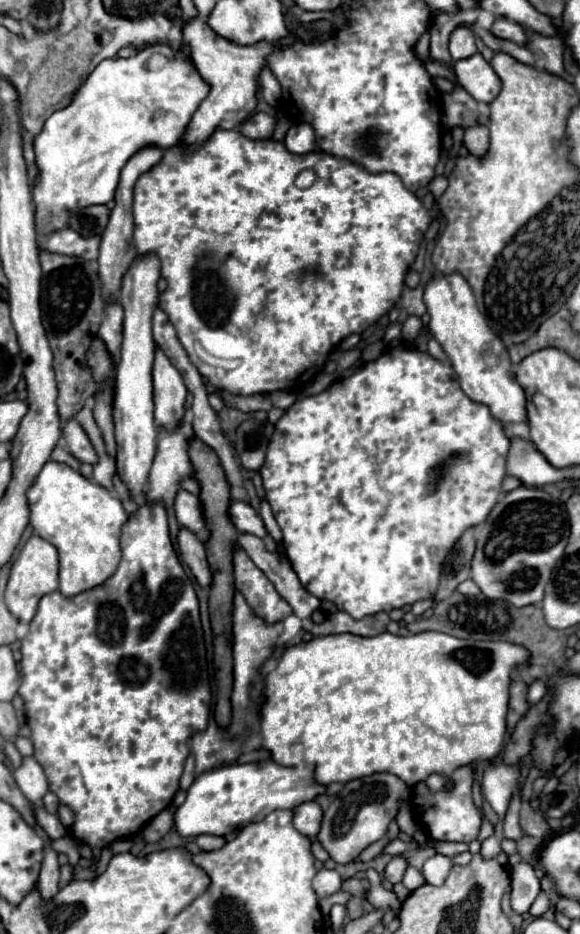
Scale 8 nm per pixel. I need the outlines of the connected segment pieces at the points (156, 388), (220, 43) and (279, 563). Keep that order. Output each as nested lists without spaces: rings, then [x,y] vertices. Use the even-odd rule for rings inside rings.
[[[157,346],[153,362],[153,402],[155,402],[155,422],[157,426],[177,424],[183,418],[187,388],[179,370],[171,364],[167,354]]]
[[[201,16],[191,20],[189,24],[183,24],[181,28],[183,28],[183,40],[191,46],[191,58],[195,62],[195,68],[211,88],[177,142],[177,146],[189,154],[195,152],[201,144],[205,144],[215,130],[235,130],[239,124],[247,120],[249,114],[255,112],[261,70],[267,66],[269,56],[281,46],[273,42],[257,42],[253,46],[233,44],[217,36]]]
[[[239,534],[237,544],[249,554],[249,558],[257,564],[257,568],[265,572],[265,576],[275,584],[277,592],[289,602],[289,606],[293,609],[293,614],[283,621],[284,630],[276,642],[276,647],[279,647],[294,638],[300,630],[303,630],[303,622],[305,622],[307,618],[311,618],[313,610],[317,610],[317,608],[321,606],[321,600],[315,598],[313,594],[309,594],[309,592],[301,586],[301,582],[297,580],[297,574],[293,572],[291,564],[289,564],[283,556],[279,556],[279,554],[271,554],[271,552],[265,550],[265,544],[263,544],[261,538],[257,538],[257,536],[253,536],[253,534]]]

